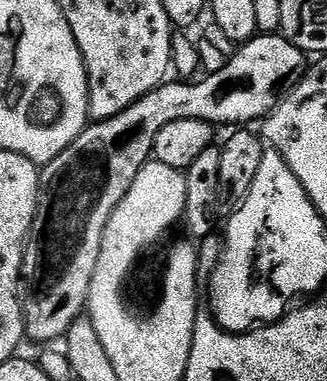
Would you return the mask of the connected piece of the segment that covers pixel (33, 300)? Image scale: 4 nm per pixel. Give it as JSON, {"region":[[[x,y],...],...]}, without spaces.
{"region":[[[260,33],[253,36],[247,43],[240,44],[237,52],[234,53],[226,61],[226,67],[222,72],[206,74],[204,77],[198,78],[196,81],[166,81],[157,87],[151,93],[147,93],[147,97],[143,97],[139,101],[135,101],[135,105],[131,105],[127,109],[123,109],[123,113],[119,113],[110,119],[93,121],[86,126],[85,131],[71,145],[67,145],[67,149],[63,149],[63,153],[59,153],[59,157],[55,157],[55,161],[44,164],[40,168],[41,172],[41,192],[39,193],[39,201],[37,202],[37,215],[33,219],[33,227],[29,231],[29,238],[25,249],[25,266],[23,275],[26,280],[29,279],[33,284],[28,284],[27,294],[23,299],[23,310],[25,312],[25,333],[31,340],[37,343],[45,343],[41,345],[53,345],[56,341],[64,340],[67,332],[71,329],[71,325],[79,318],[82,318],[83,312],[86,310],[89,302],[89,290],[91,289],[91,277],[95,277],[95,265],[99,265],[99,253],[103,245],[103,233],[107,229],[107,221],[111,221],[111,213],[115,213],[115,209],[119,205],[119,201],[123,201],[123,197],[127,197],[127,193],[131,189],[131,181],[135,181],[135,177],[139,173],[139,169],[143,169],[145,163],[150,162],[153,146],[155,145],[155,137],[159,137],[159,129],[163,129],[163,125],[171,125],[171,121],[179,121],[180,119],[199,119],[204,123],[220,125],[220,123],[237,123],[233,125],[253,125],[253,122],[264,120],[273,112],[278,103],[293,90],[294,85],[299,82],[307,70],[306,52],[301,51],[295,45],[291,45],[286,41],[284,35],[278,33],[276,35],[262,35]]]}

